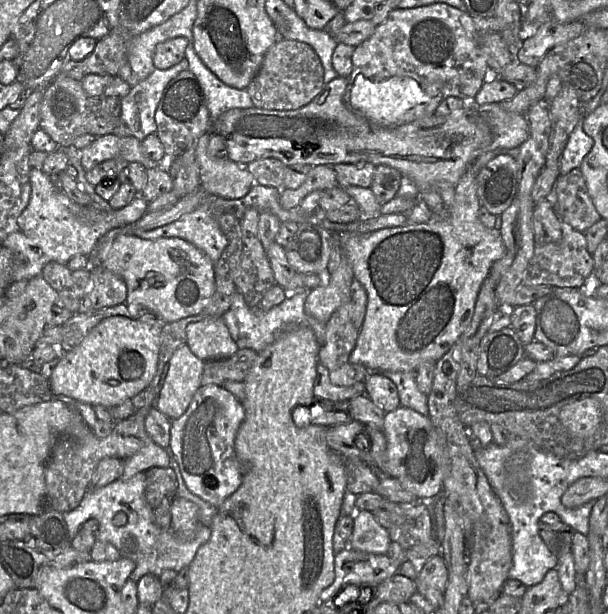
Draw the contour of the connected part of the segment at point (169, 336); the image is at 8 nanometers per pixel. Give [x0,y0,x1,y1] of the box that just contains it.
[147,315,204,389]

